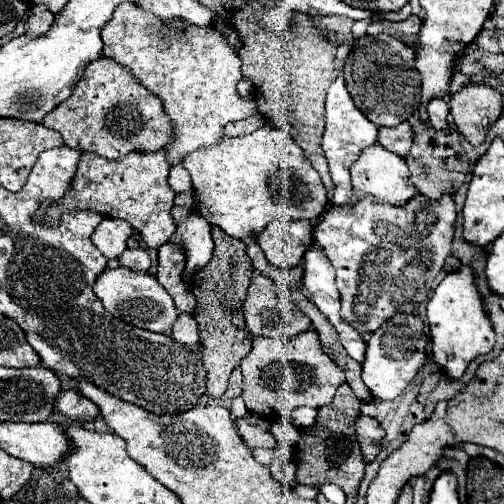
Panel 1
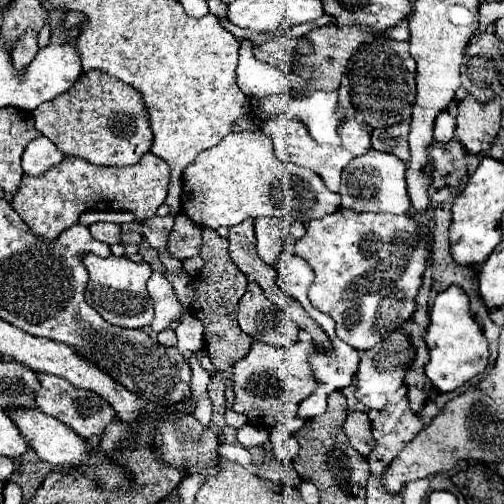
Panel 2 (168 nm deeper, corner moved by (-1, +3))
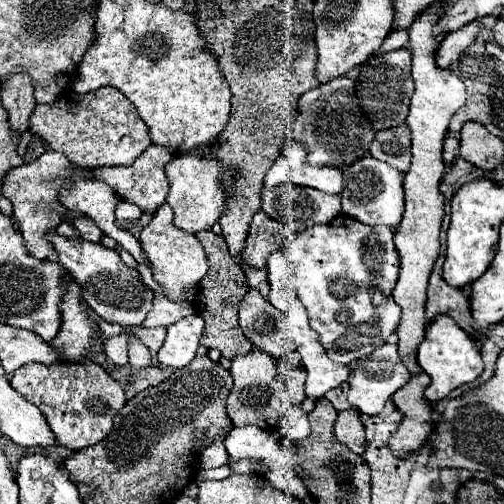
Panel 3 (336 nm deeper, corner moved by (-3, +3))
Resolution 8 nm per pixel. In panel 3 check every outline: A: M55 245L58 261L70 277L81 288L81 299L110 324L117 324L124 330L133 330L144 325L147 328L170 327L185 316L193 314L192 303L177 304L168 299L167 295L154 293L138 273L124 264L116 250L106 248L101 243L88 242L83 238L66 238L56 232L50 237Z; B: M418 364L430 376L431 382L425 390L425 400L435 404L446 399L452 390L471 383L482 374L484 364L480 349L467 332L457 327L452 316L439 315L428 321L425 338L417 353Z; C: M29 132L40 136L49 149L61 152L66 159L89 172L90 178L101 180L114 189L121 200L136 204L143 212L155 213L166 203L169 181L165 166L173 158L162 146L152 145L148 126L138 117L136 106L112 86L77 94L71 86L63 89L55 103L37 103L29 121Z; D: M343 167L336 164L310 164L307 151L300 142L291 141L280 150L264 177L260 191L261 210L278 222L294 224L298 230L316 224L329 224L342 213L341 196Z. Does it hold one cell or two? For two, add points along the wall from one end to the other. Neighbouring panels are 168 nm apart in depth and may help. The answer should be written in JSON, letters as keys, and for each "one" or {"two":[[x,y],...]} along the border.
{"A":{"two":[[155,293],[152,299],[152,306],[143,320],[143,324]]},"B":"one","C":{"two":[[151,145],[129,165],[104,165],[89,170]]},"D":{"two":[[263,187],[274,187],[279,183],[292,183],[338,195]]}}

